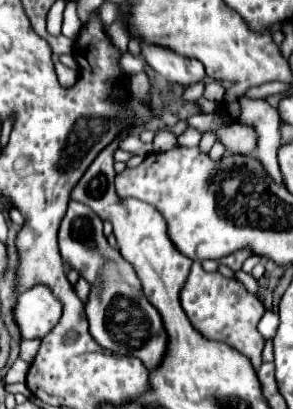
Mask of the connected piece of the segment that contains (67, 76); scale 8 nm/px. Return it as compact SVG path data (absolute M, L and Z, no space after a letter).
M55 63L55 71L57 71L59 83L61 83L63 87L73 87L77 79L79 79L79 73L73 71L73 69L69 69L69 67L65 67L63 63Z

